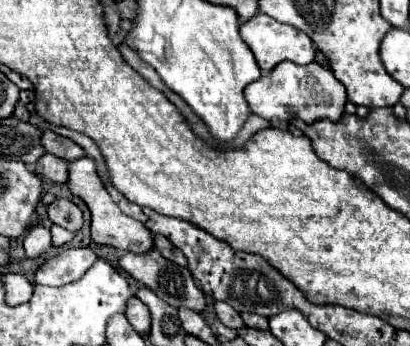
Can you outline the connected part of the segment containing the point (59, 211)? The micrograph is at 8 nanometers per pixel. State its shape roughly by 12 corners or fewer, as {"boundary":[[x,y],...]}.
{"boundary":[[57,198],[47,214],[53,224],[77,232],[83,214],[71,200]]}

